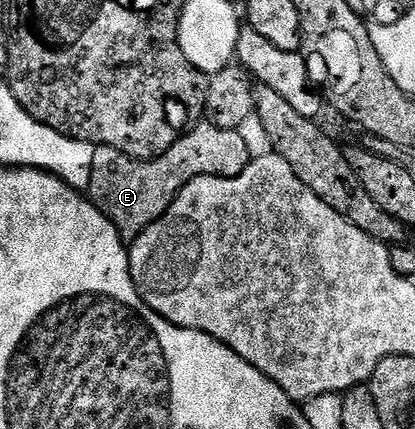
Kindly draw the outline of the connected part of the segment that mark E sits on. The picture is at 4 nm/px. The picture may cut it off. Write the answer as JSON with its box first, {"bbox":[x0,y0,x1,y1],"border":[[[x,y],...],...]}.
{"bbox":[86,122,253,241],"border":[[[201,122],[184,133],[184,137],[170,150],[152,160],[135,160],[122,150],[101,144],[94,150],[94,166],[90,170],[90,184],[86,191],[89,200],[109,220],[125,241],[139,238],[154,222],[170,210],[174,198],[191,180],[199,176],[230,178],[242,174],[253,160],[242,134],[234,128],[220,128],[211,122]]]}

